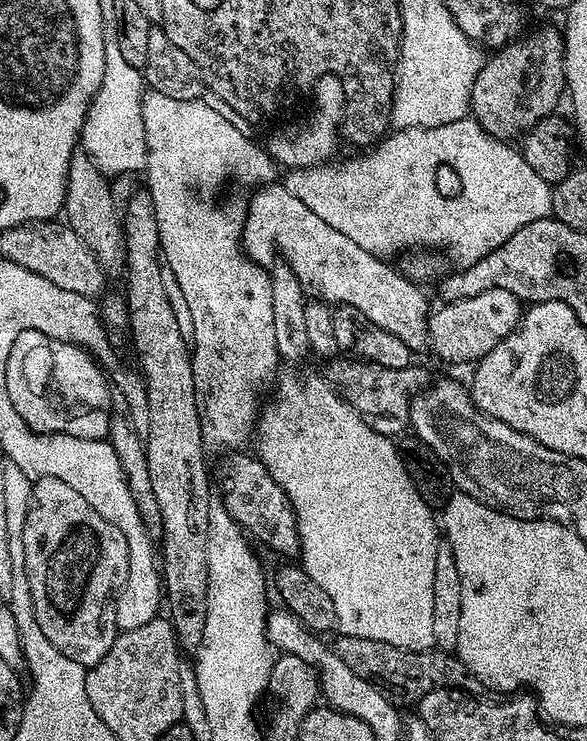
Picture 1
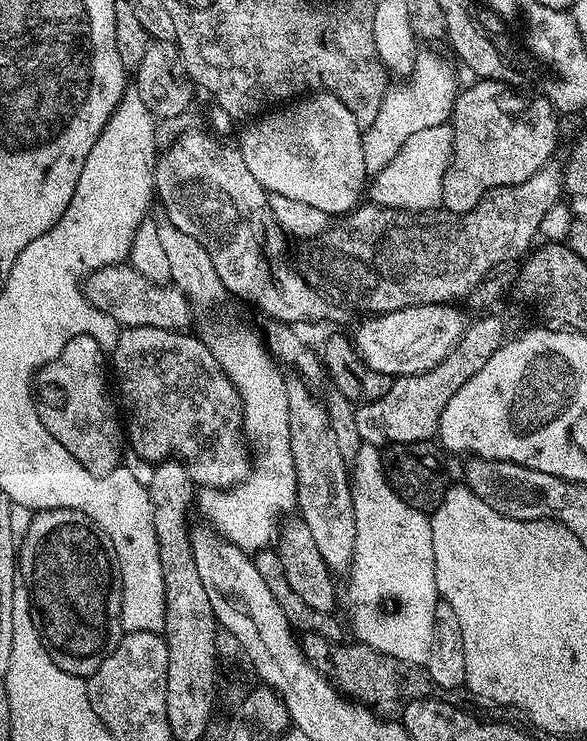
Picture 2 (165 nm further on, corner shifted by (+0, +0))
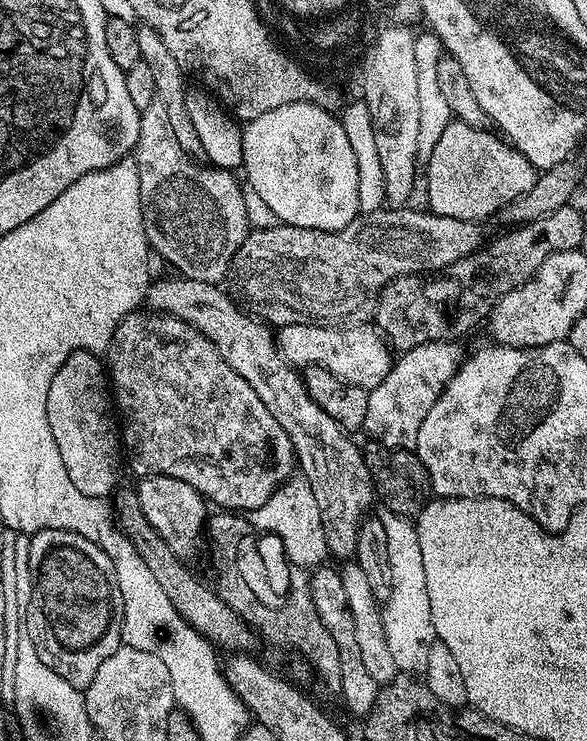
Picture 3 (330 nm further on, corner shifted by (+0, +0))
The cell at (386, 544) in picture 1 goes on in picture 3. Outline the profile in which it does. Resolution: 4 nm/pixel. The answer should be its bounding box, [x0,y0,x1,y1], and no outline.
[379,510,436,674]

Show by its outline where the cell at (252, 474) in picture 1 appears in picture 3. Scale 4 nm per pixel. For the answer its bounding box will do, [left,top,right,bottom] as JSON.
[308,567,381,718]

